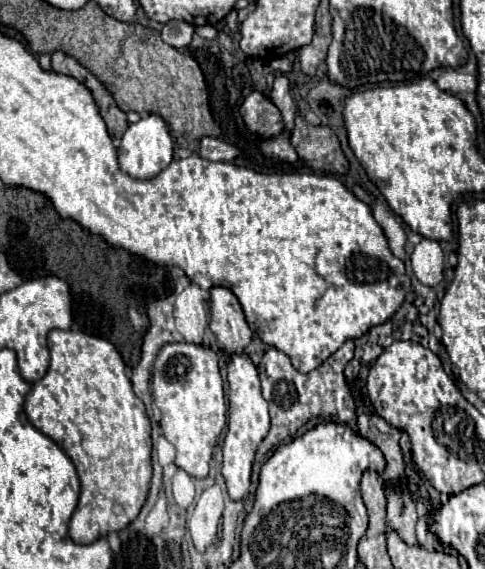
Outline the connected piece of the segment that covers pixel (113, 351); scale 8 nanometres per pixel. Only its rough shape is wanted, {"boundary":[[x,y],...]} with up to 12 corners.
{"boundary":[[48,333],[30,423],[74,463],[70,537],[138,517],[150,419],[110,341]]}

